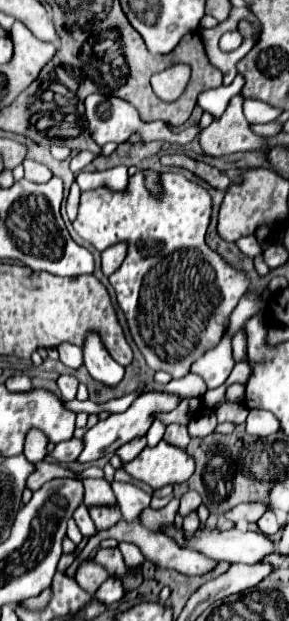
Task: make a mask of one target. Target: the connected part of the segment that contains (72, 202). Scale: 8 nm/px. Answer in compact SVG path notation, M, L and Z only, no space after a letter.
M73 183L73 185L71 185L71 191L69 191L69 197L67 197L67 215L69 215L69 219L71 219L71 221L77 217L79 195L81 195L81 189Z

